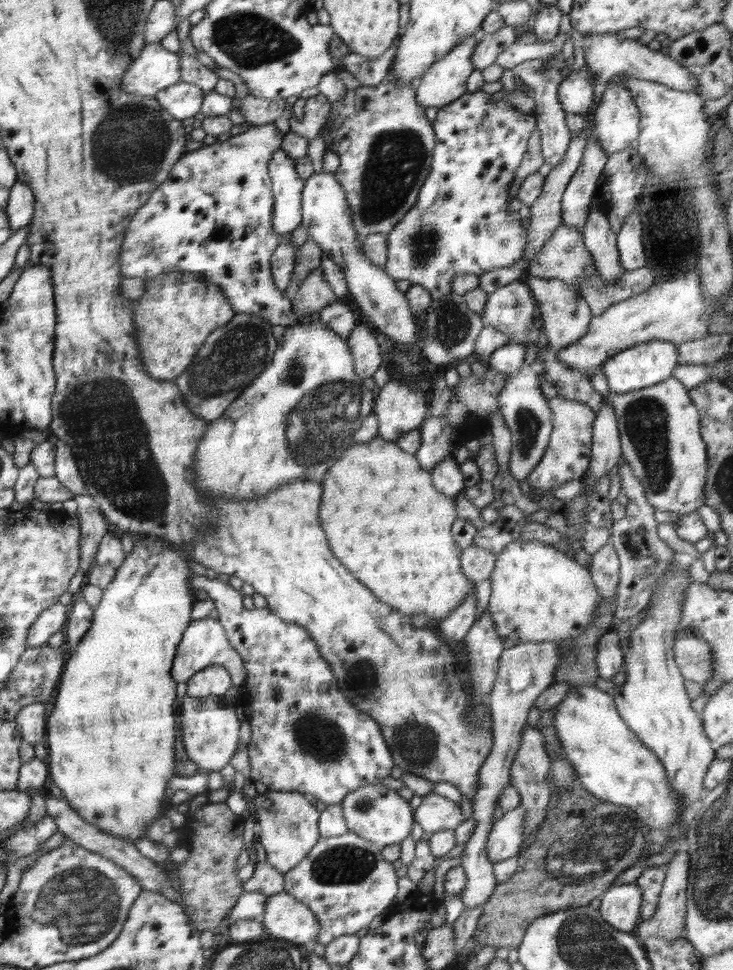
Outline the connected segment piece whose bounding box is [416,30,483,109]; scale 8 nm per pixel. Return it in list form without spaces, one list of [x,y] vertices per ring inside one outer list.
[[[482,30],[477,34],[470,35],[460,40],[445,56],[434,61],[420,77],[420,83],[416,89],[416,101],[424,108],[435,106],[437,109],[450,104],[460,95],[466,92],[468,77],[474,72],[474,63],[472,63],[475,49],[480,43]]]

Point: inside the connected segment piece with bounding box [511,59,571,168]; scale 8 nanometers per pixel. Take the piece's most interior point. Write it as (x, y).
(555, 135)

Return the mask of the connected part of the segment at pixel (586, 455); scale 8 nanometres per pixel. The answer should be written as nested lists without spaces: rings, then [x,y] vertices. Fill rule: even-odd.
[[[555,397],[548,403],[553,413],[553,430],[543,458],[526,478],[533,491],[558,488],[570,480],[580,481],[591,464],[595,412],[578,400]]]

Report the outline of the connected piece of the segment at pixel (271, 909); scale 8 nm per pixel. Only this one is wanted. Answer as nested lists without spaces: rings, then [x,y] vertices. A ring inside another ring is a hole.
[[[284,892],[268,897],[261,923],[265,936],[285,939],[298,946],[316,944],[321,932],[314,912]]]

